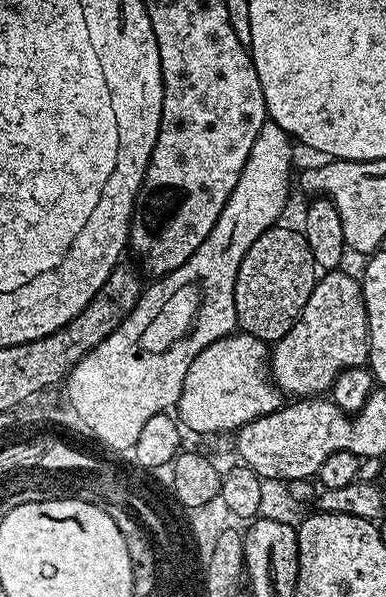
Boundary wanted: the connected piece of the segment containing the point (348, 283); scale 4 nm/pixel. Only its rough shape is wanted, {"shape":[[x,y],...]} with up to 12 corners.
{"shape":[[318,278],[267,367],[286,396],[321,397],[366,366],[361,284]]}

